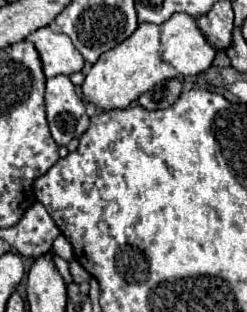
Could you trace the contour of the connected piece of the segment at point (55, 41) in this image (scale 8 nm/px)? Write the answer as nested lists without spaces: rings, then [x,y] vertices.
[[[39,28],[25,40],[29,40],[39,52],[45,78],[53,78],[59,74],[69,76],[73,72],[81,72],[85,66],[85,60],[81,58],[79,50],[65,34],[55,34],[49,28]]]

